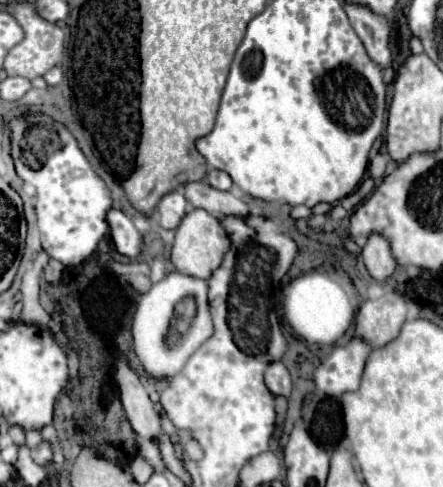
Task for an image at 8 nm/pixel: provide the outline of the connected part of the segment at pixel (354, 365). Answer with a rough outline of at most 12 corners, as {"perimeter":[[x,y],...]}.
{"perimeter":[[356,337],[314,369],[330,397],[356,391],[372,347]]}

